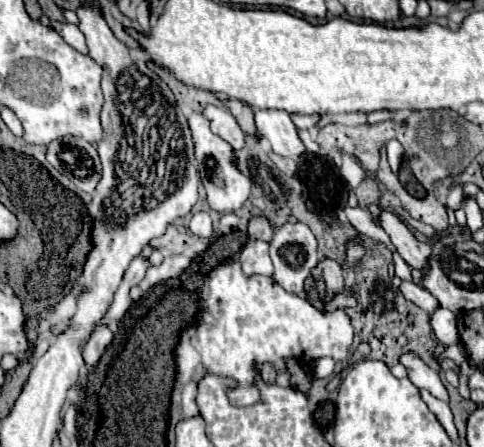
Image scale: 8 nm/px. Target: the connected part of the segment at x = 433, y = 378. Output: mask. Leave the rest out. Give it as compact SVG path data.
M406 351L400 355L400 363L406 367L408 371L408 379L416 385L416 387L424 387L428 389L434 397L448 401L448 393L446 387L440 381L438 371L430 369L418 355L414 355L414 351Z

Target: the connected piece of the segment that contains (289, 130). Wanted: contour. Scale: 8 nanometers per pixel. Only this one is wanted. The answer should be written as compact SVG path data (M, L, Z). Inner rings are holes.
M254 111L254 121L258 133L270 141L274 153L284 157L298 157L304 153L304 145L286 111Z

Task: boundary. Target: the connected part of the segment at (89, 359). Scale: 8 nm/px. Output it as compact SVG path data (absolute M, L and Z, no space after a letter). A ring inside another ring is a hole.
M98 325L92 331L88 343L82 349L82 355L84 355L84 361L88 367L94 367L98 363L98 359L102 357L104 349L110 345L110 341L112 341L112 331L108 325Z

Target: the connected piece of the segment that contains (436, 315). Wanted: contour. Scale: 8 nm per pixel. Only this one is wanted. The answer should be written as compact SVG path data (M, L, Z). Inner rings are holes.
M438 307L438 309L430 315L430 325L432 325L432 331L434 331L436 339L438 339L442 345L458 343L456 315L454 315L452 311Z

